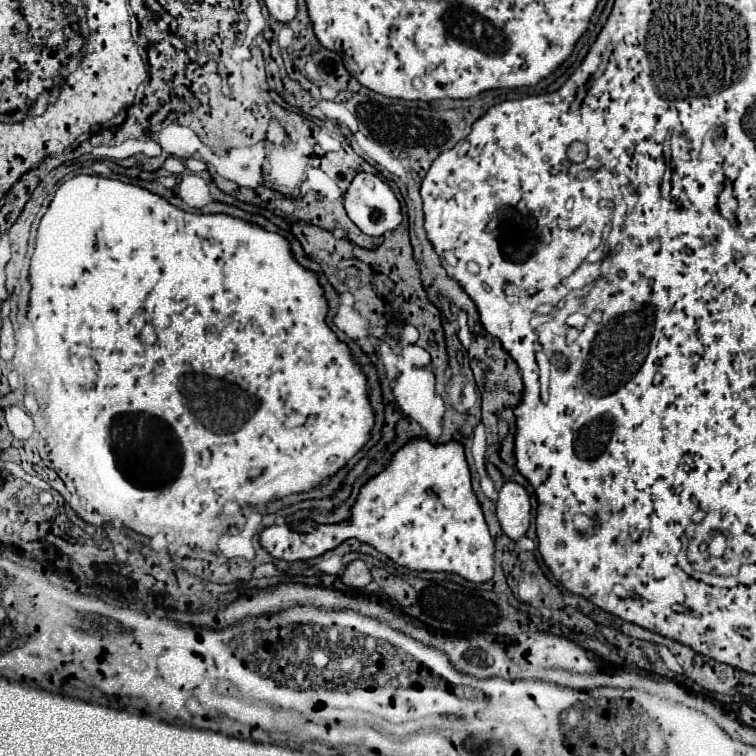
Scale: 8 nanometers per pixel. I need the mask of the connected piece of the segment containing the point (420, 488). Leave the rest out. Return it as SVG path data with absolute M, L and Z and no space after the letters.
M427 437L407 441L393 453L381 473L361 487L347 521L321 525L313 533L299 533L283 523L265 527L259 535L261 547L283 561L321 557L347 539L369 543L397 565L413 571L449 571L473 583L493 577L495 543L473 493L471 469L459 441L441 445L433 445Z

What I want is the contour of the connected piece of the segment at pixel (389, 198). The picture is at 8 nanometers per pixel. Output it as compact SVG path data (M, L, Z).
M357 173L343 197L345 201L345 211L349 215L349 219L365 233L365 235L371 235L371 237L381 237L385 235L387 231L395 231L401 221L403 221L403 215L401 215L401 203L399 199L395 197L393 189L383 181L379 179L377 175L373 173Z

